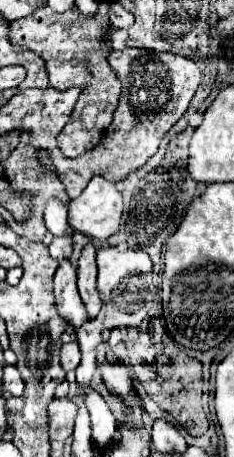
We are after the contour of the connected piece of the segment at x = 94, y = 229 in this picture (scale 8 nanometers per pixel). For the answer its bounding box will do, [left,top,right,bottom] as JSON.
[68,176,122,240]

